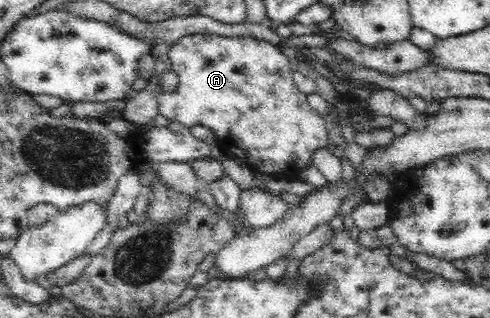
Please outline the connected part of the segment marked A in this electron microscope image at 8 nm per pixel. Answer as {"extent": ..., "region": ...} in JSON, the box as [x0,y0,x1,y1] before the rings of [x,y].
{"extent":[158,33,328,176],"region":[[[202,33],[194,35],[185,35],[177,44],[174,44],[168,51],[169,60],[172,64],[172,72],[178,76],[178,88],[174,92],[164,92],[158,94],[158,114],[165,117],[169,123],[179,123],[185,127],[195,127],[203,125],[209,127],[215,134],[217,142],[222,146],[221,150],[236,158],[242,164],[248,164],[251,170],[257,170],[261,173],[273,176],[278,173],[299,173],[302,169],[312,165],[313,152],[322,149],[328,145],[328,134],[325,128],[325,120],[315,110],[307,104],[307,97],[300,92],[293,81],[293,72],[290,69],[288,59],[283,55],[277,46],[267,41],[252,38],[249,36],[224,37],[216,33]]]}

